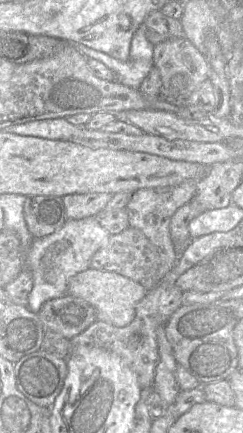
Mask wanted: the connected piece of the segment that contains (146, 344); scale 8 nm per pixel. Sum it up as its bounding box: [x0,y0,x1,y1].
[70,280,184,388]

